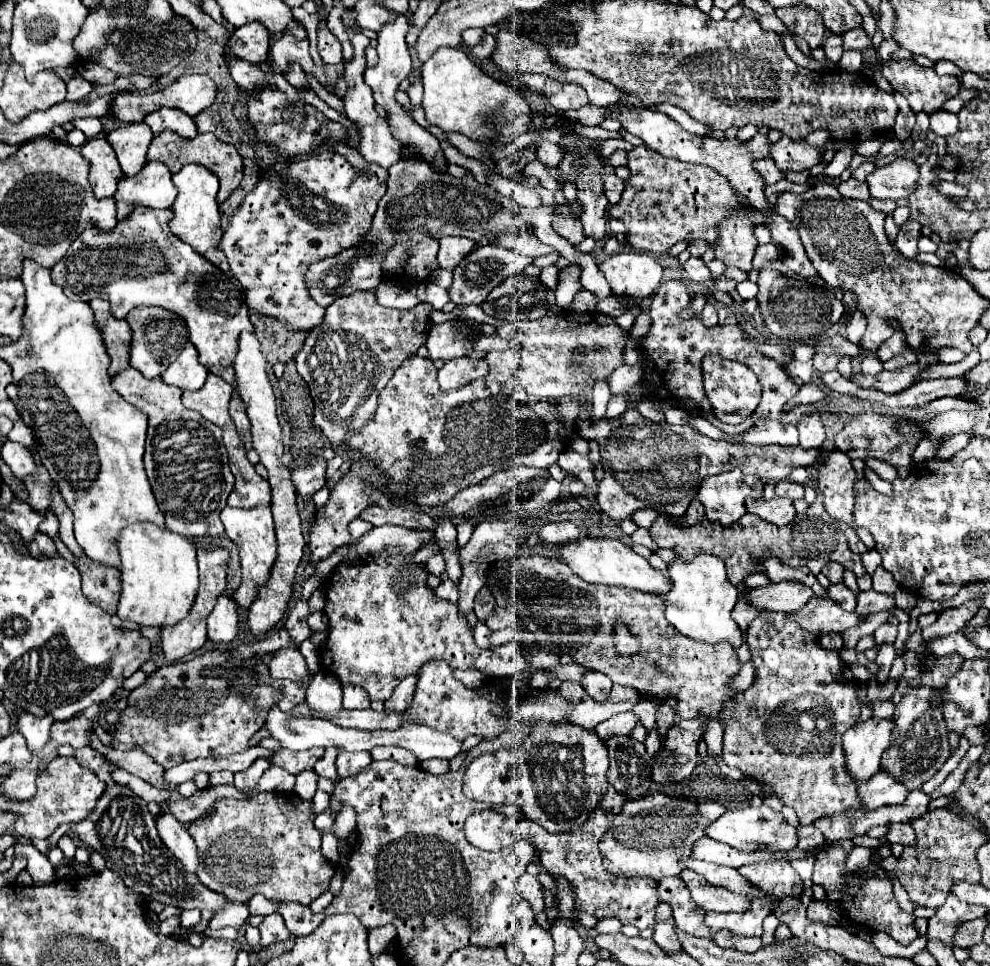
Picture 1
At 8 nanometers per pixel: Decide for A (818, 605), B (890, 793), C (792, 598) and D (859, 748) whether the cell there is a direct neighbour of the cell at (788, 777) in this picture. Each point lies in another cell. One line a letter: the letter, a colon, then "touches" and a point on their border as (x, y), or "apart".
A: touches (803, 626)
B: touches (857, 797)
C: touches (775, 611)
D: touches (844, 757)

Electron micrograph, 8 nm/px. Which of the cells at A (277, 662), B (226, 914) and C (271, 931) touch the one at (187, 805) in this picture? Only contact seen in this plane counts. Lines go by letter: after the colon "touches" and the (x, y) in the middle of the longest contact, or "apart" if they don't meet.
A: apart
B: apart
C: apart

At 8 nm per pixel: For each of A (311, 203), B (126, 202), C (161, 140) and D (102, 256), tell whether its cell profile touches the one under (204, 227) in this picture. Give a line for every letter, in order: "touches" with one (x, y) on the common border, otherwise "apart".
A: touches (224, 253)
B: touches (174, 188)
C: touches (209, 171)
D: touches (192, 247)

